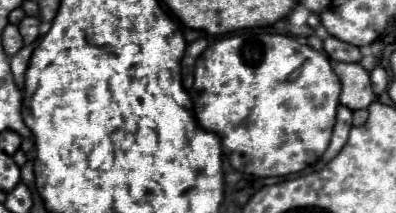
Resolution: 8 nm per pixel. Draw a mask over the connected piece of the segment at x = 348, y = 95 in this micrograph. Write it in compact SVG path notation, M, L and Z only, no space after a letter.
M336 62L334 66L340 82L342 82L342 94L340 104L348 106L350 110L368 108L372 100L376 100L370 84L370 74L360 64L350 62Z

